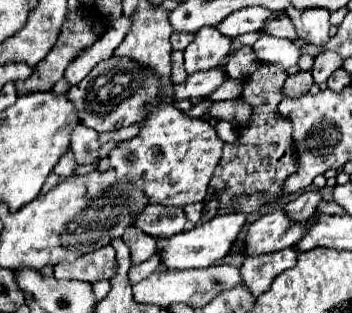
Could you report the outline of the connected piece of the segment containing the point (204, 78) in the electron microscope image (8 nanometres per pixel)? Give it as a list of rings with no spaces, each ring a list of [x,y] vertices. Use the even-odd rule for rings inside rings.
[[[211,68],[207,72],[197,72],[195,76],[189,76],[183,84],[173,84],[173,86],[175,86],[177,100],[205,98],[227,80],[229,80],[229,76],[223,68]]]

